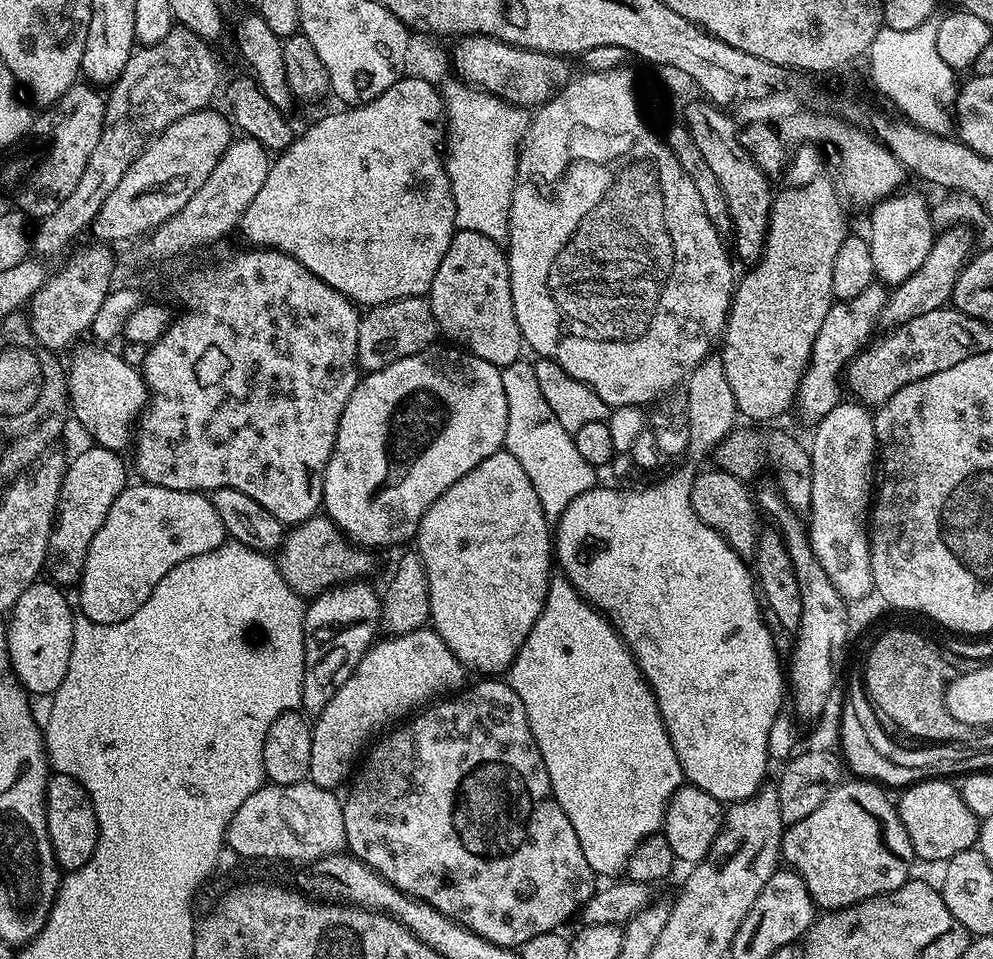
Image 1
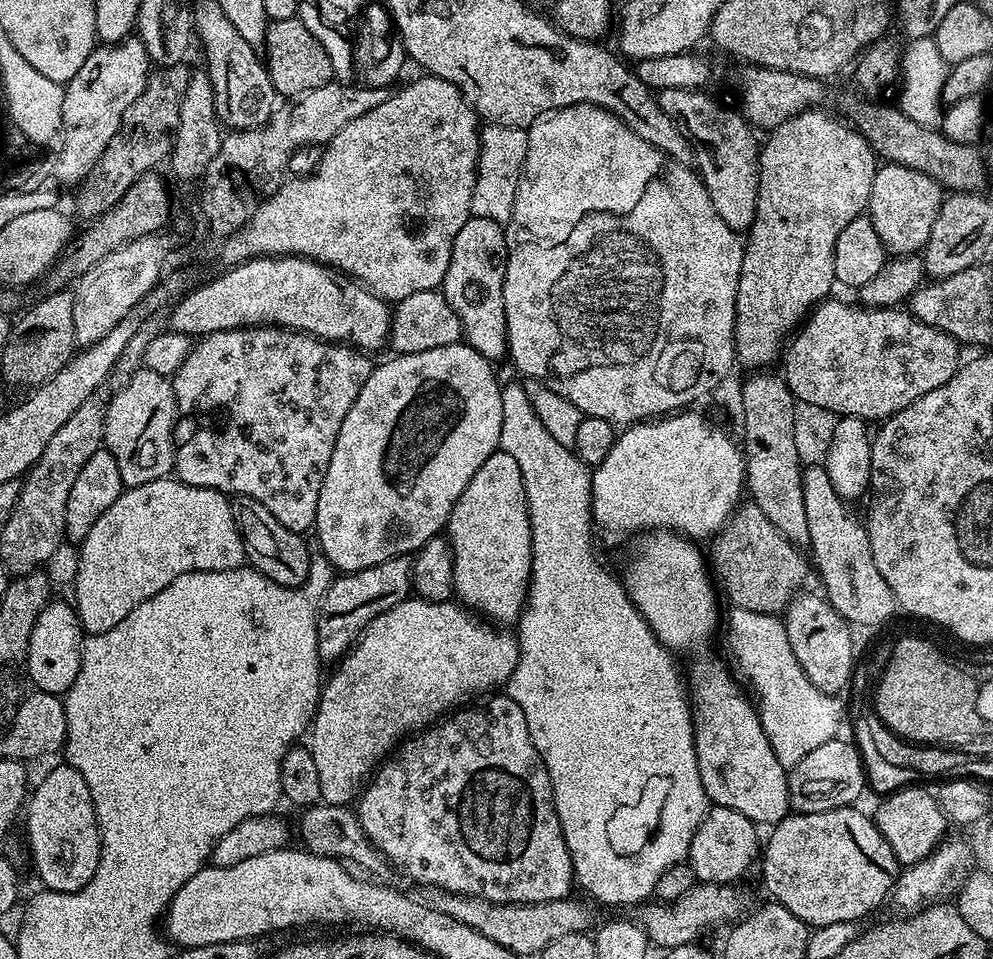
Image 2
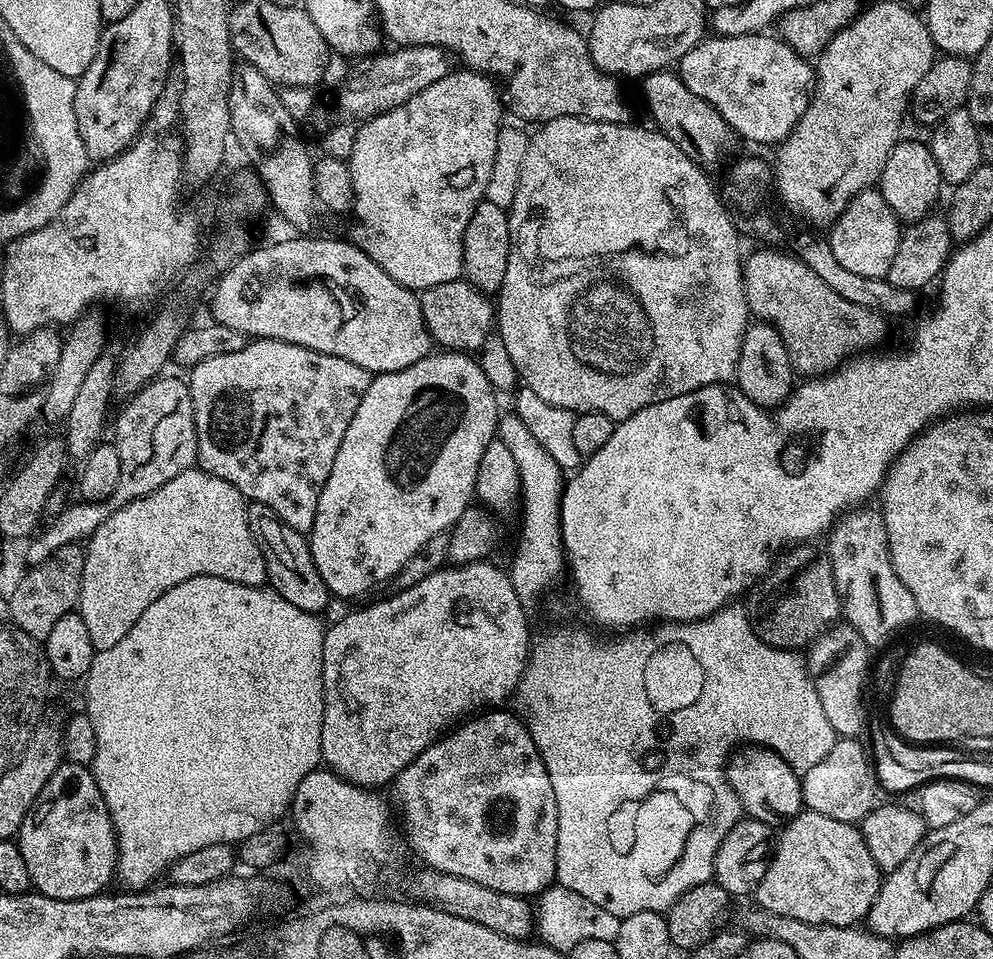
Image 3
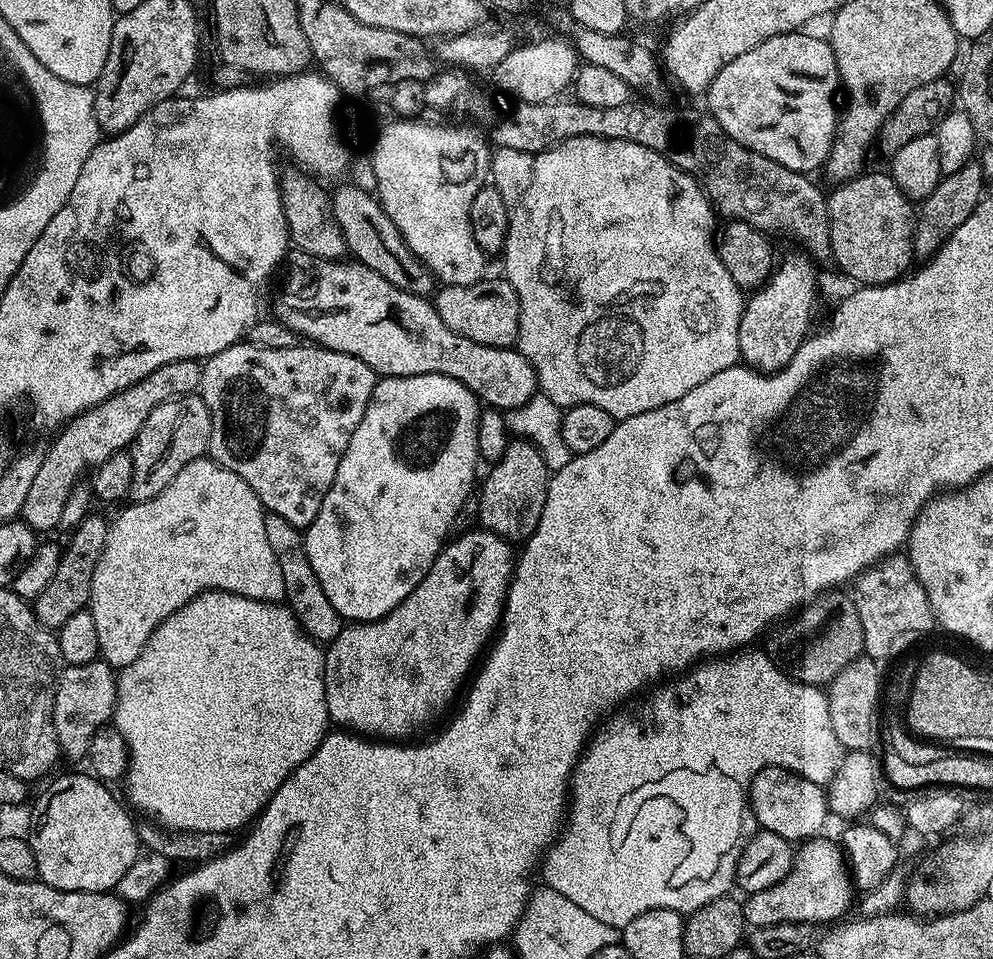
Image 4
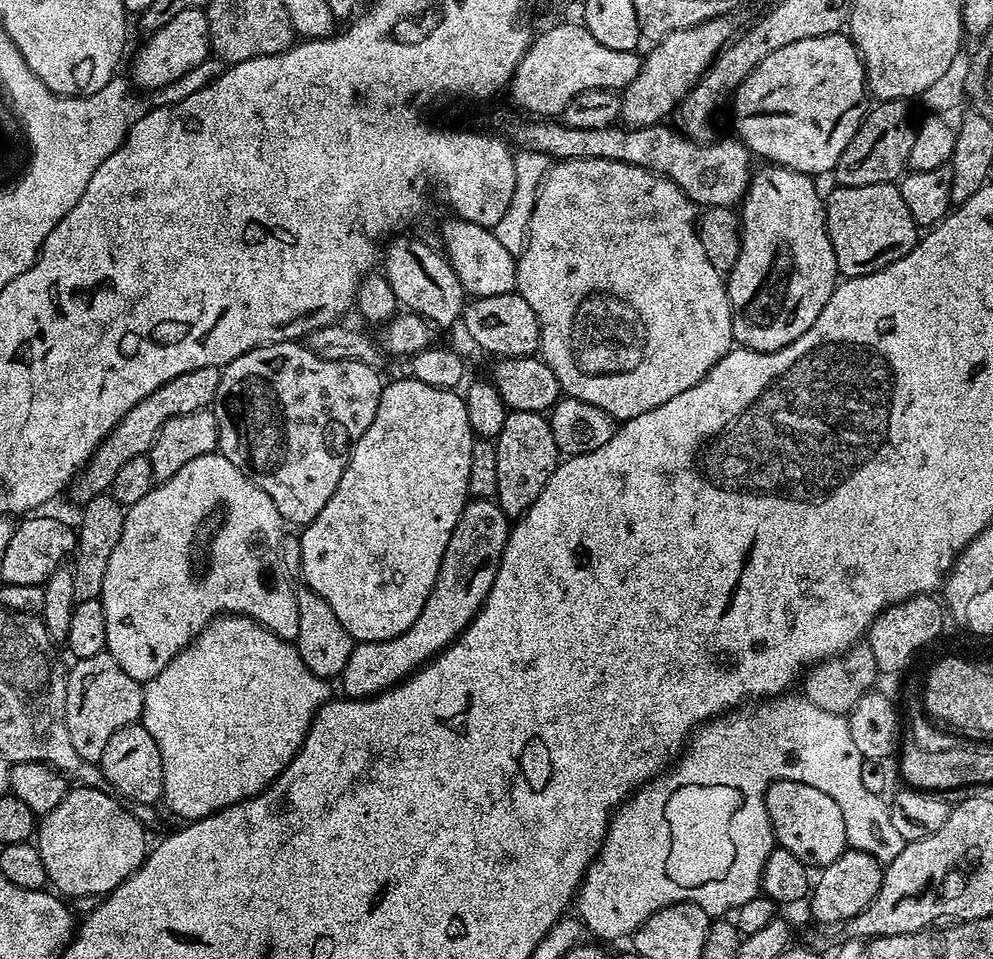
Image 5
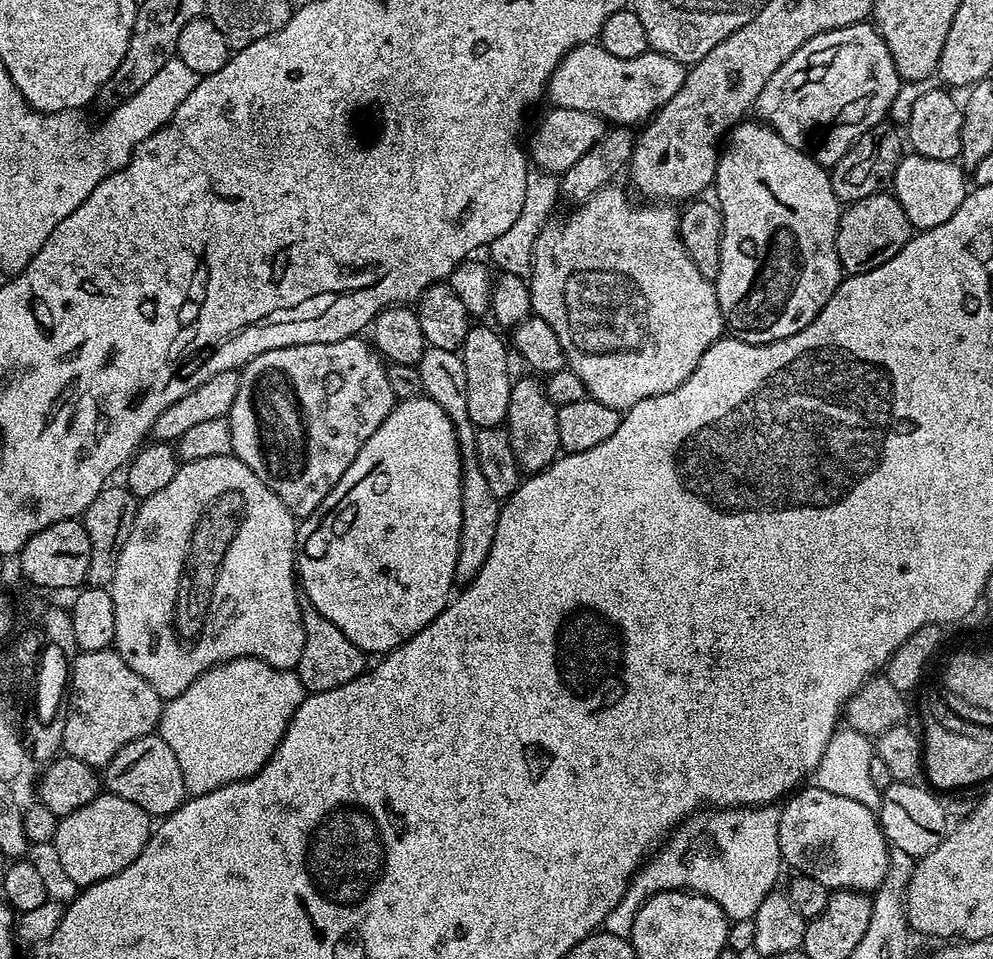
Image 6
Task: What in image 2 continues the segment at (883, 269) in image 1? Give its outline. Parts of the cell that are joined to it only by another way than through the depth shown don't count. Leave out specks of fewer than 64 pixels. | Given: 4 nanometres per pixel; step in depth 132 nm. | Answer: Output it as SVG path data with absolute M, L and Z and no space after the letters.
M884 162L877 167L872 179L866 215L874 222L878 238L893 257L911 256L926 246L930 230L934 227L934 218L938 218L938 210L945 195L945 189L920 170Z

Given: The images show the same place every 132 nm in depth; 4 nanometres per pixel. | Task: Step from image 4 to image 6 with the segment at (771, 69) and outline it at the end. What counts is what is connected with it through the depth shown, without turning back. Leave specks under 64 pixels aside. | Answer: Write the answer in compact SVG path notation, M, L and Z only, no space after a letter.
M868 22L851 24L826 34L818 34L818 38L810 38L806 46L794 50L794 54L790 54L790 58L786 58L786 62L774 70L758 101L759 119L795 148L804 148L808 136L816 132L816 161L831 166L844 157L846 150L850 150L850 146L863 132L875 124L885 123L901 83L894 58L875 27Z

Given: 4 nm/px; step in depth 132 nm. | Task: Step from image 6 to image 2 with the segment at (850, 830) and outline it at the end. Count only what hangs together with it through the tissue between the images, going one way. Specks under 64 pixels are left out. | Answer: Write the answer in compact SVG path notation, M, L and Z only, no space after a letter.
M700 660L692 668L690 707L696 728L698 774L713 805L738 810L757 826L771 826L790 812L788 772L762 730L755 703L740 693L741 685L733 676L712 660Z

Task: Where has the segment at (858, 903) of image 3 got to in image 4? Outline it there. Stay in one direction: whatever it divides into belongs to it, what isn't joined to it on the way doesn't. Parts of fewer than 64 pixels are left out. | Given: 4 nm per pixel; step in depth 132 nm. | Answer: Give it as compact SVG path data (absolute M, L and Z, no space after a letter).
M824 839L803 841L795 849L790 874L786 874L782 882L751 893L743 901L744 918L752 928L774 926L782 922L819 926L839 921L843 917L840 915L852 904L854 885L841 845L837 841L835 844L832 840Z

